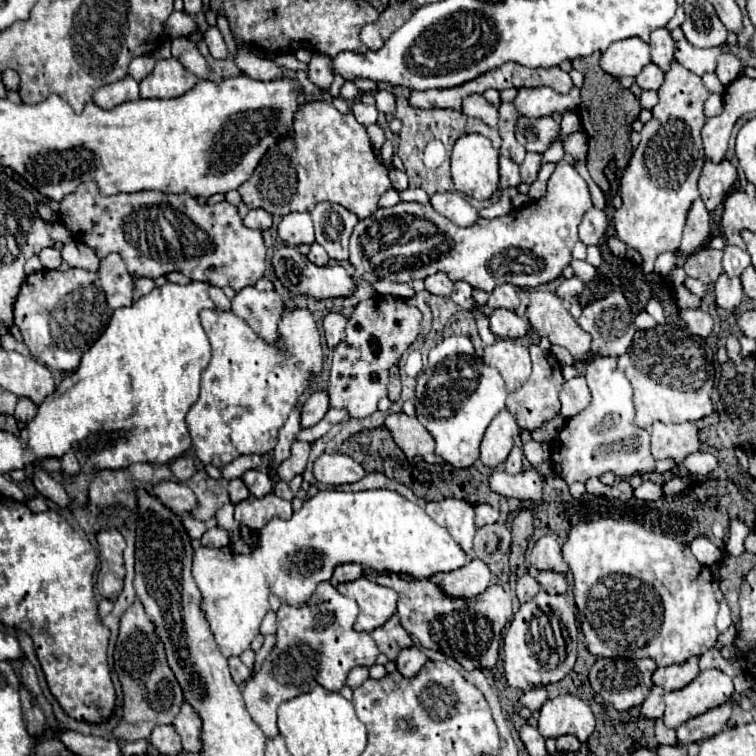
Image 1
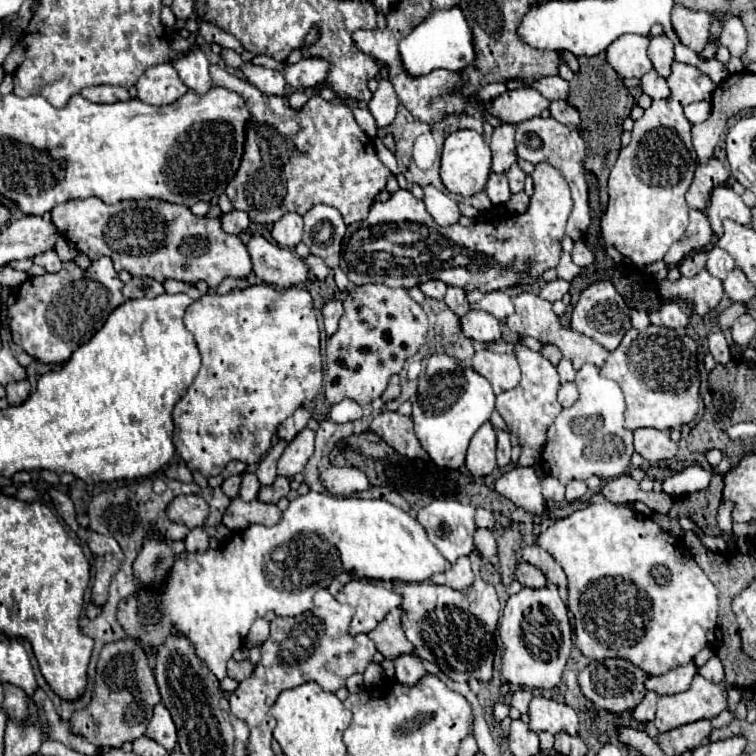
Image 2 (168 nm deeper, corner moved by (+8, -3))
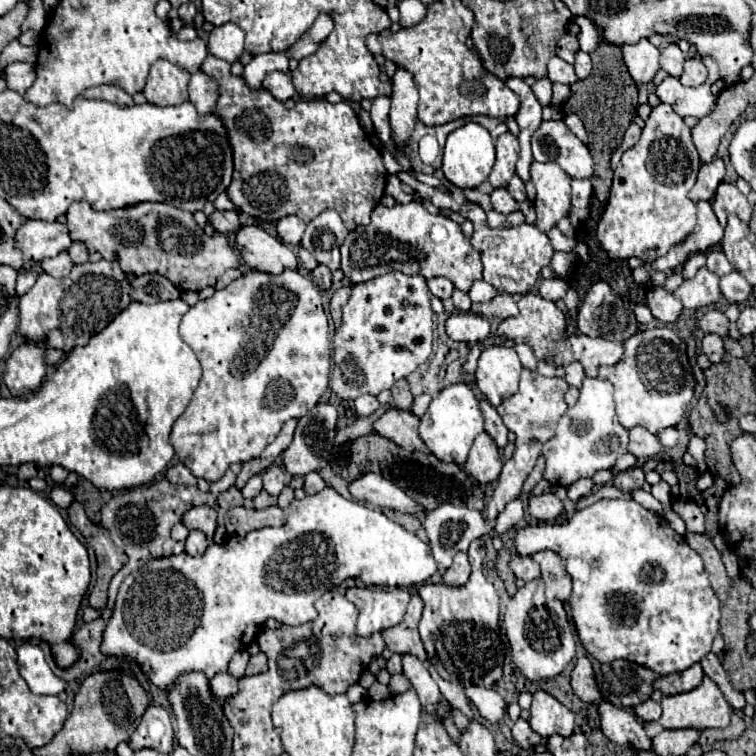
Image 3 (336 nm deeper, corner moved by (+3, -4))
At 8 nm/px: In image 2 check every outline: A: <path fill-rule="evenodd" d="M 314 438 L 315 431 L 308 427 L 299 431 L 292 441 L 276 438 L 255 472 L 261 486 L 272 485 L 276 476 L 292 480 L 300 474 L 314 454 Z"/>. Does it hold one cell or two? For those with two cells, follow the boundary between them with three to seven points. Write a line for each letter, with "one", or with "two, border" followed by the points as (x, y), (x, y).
A: two, border (287, 442), (276, 461), (277, 475)

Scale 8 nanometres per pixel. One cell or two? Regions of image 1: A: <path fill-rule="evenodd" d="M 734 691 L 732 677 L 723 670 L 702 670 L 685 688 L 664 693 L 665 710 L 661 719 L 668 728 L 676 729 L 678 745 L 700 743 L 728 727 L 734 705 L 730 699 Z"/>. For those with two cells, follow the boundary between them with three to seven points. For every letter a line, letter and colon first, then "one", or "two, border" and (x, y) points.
A: two, border (729, 701), (687, 719), (676, 729)

